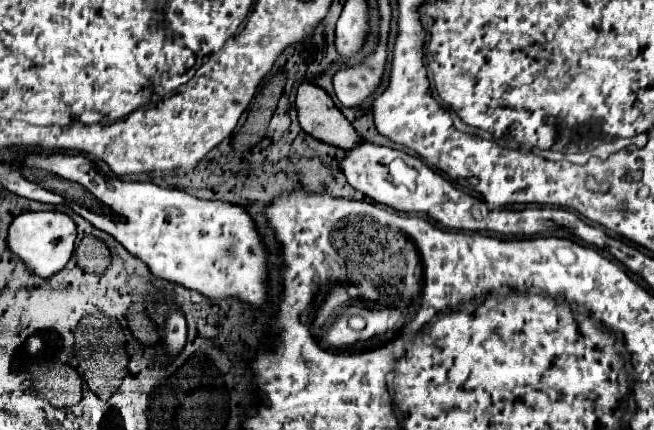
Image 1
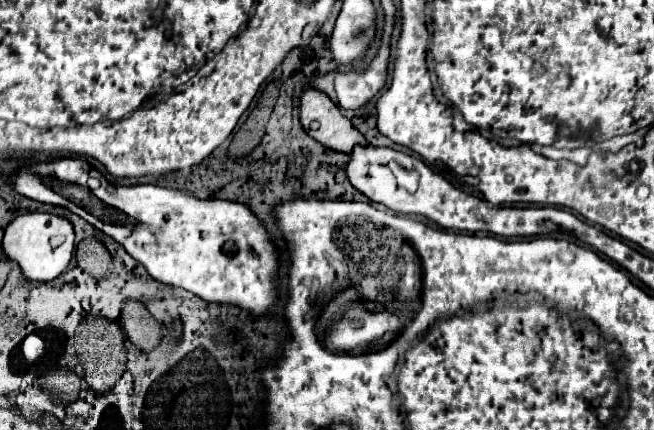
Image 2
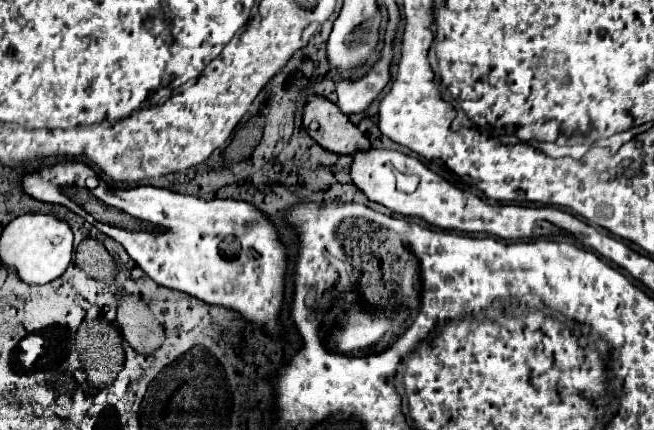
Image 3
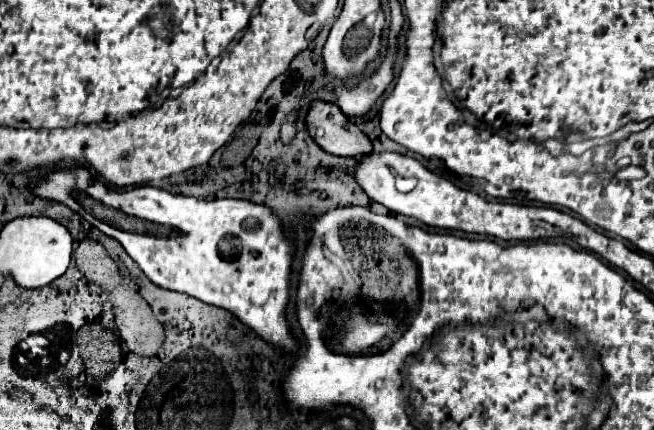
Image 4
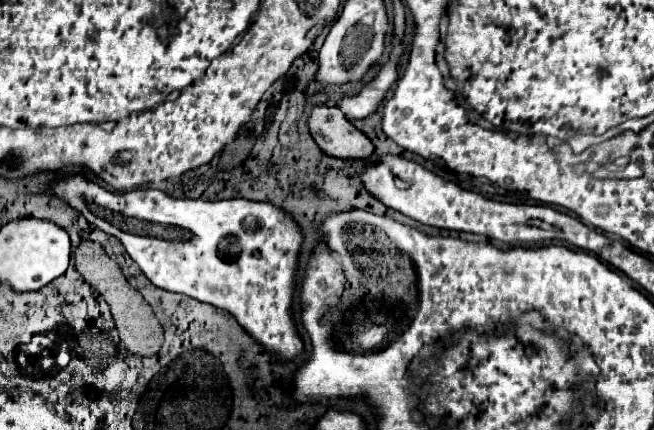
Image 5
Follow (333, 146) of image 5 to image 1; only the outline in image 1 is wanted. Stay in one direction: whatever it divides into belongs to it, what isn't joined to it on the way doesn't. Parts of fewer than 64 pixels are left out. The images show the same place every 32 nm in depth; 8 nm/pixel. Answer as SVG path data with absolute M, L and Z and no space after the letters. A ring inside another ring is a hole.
M300 84L296 108L302 130L324 144L348 152L362 140L362 136L356 134L352 124L334 106L332 98L314 84Z

